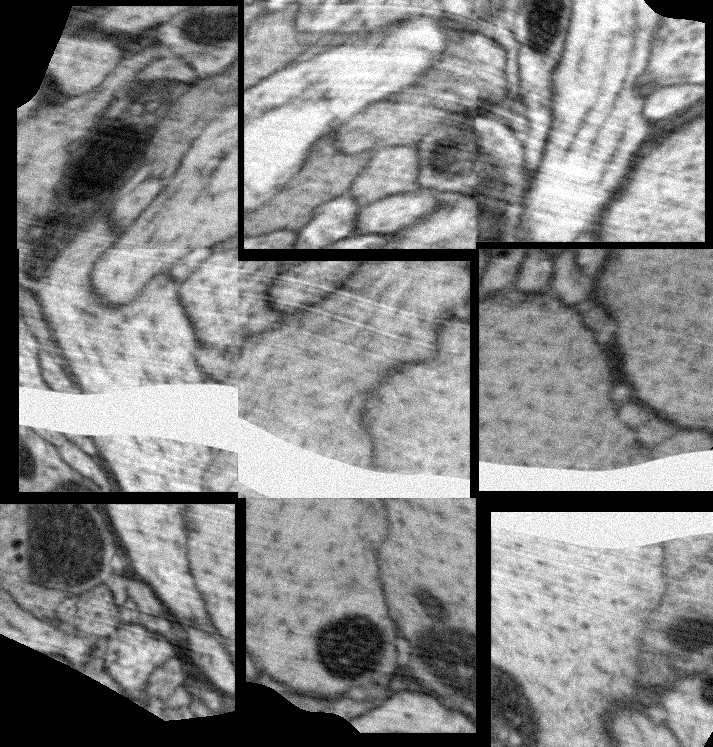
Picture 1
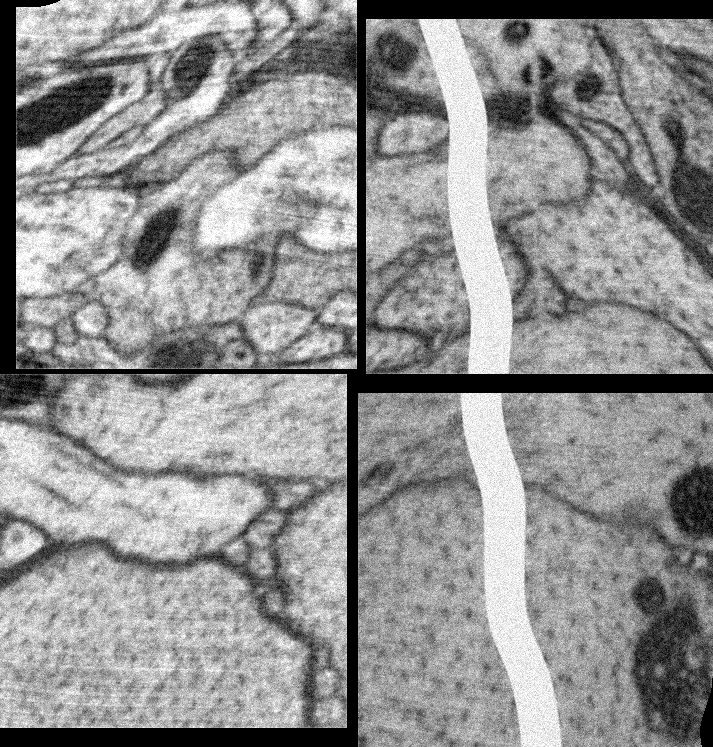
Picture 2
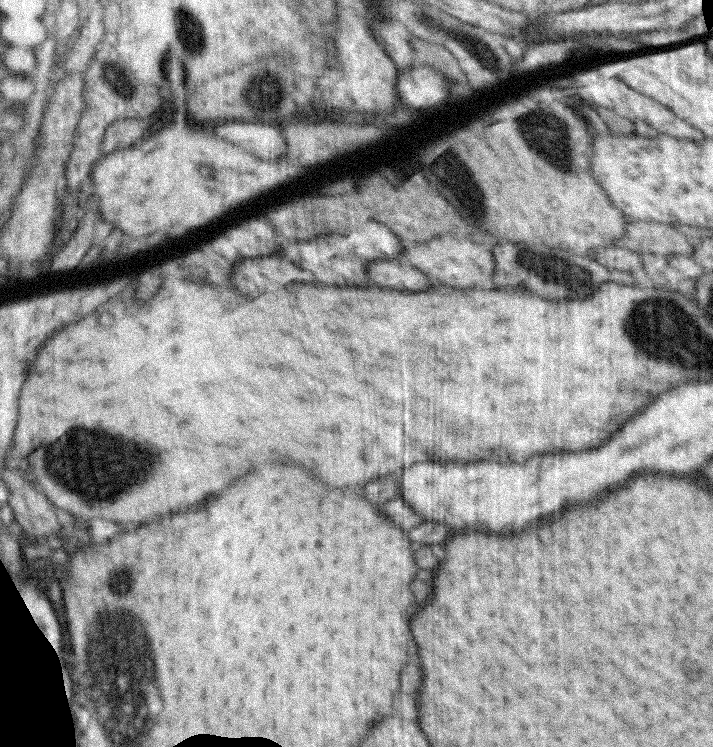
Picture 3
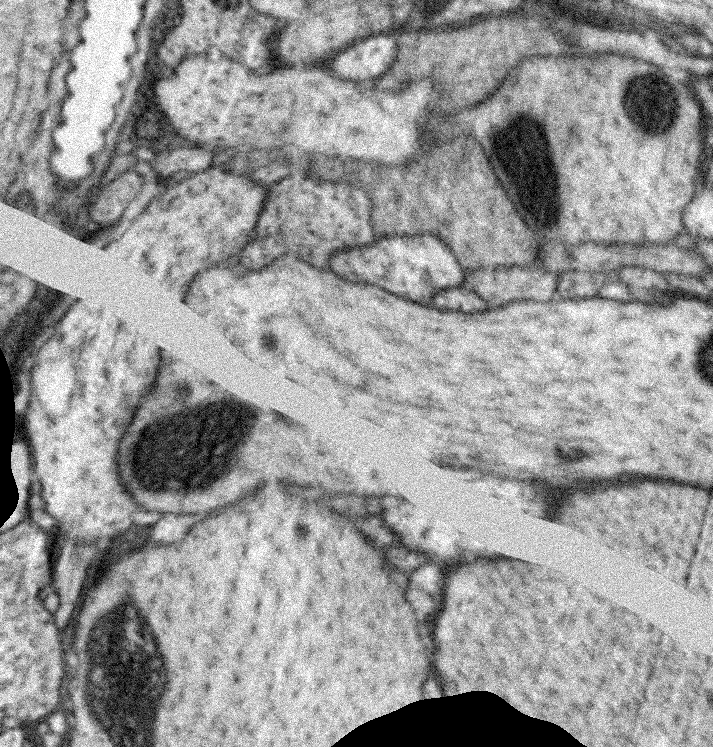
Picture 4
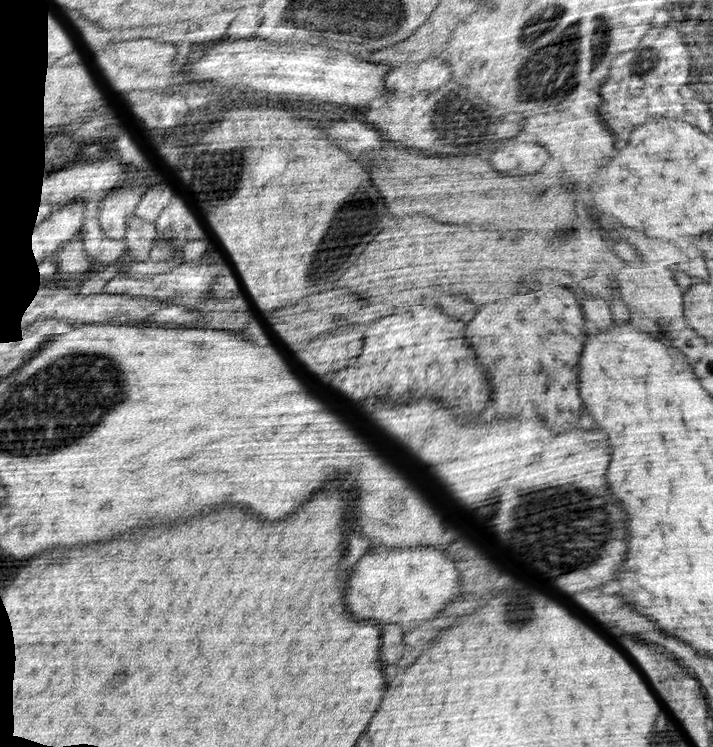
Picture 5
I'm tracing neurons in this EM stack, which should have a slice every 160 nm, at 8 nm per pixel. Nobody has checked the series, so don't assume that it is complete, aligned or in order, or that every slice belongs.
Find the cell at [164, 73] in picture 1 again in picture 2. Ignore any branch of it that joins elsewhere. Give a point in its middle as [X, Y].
[270, 24]

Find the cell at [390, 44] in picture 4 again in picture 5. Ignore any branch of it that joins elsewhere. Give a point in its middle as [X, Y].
[513, 159]

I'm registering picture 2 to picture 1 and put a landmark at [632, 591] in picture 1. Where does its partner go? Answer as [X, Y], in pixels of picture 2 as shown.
[466, 746]

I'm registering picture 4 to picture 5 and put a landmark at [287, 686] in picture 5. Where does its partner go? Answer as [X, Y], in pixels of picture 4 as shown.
[532, 658]

